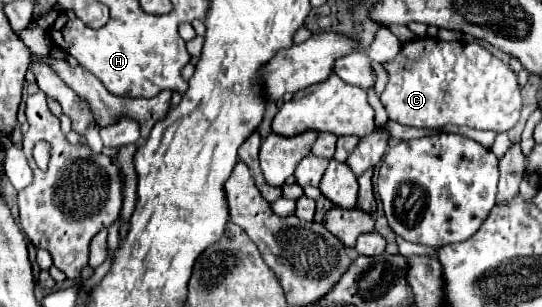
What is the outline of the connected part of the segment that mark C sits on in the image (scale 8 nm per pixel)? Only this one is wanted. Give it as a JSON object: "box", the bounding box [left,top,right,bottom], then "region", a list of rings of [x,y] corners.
{"box":[381,38,521,132],"region":[[[415,38],[405,42],[401,52],[391,62],[385,62],[383,68],[389,74],[389,82],[381,92],[381,102],[393,122],[417,128],[455,124],[507,132],[519,120],[521,88],[517,72],[477,42]]]}

